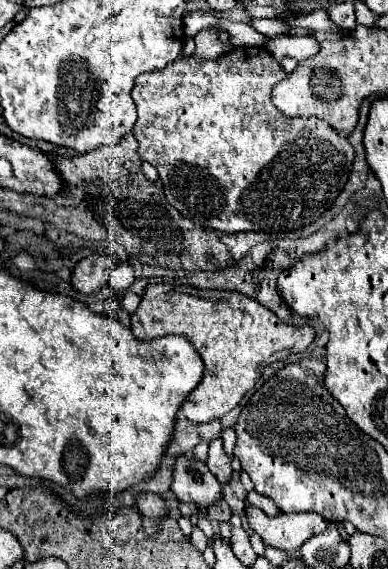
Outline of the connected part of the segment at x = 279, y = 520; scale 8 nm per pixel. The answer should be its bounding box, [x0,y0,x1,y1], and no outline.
[245,506,329,552]

